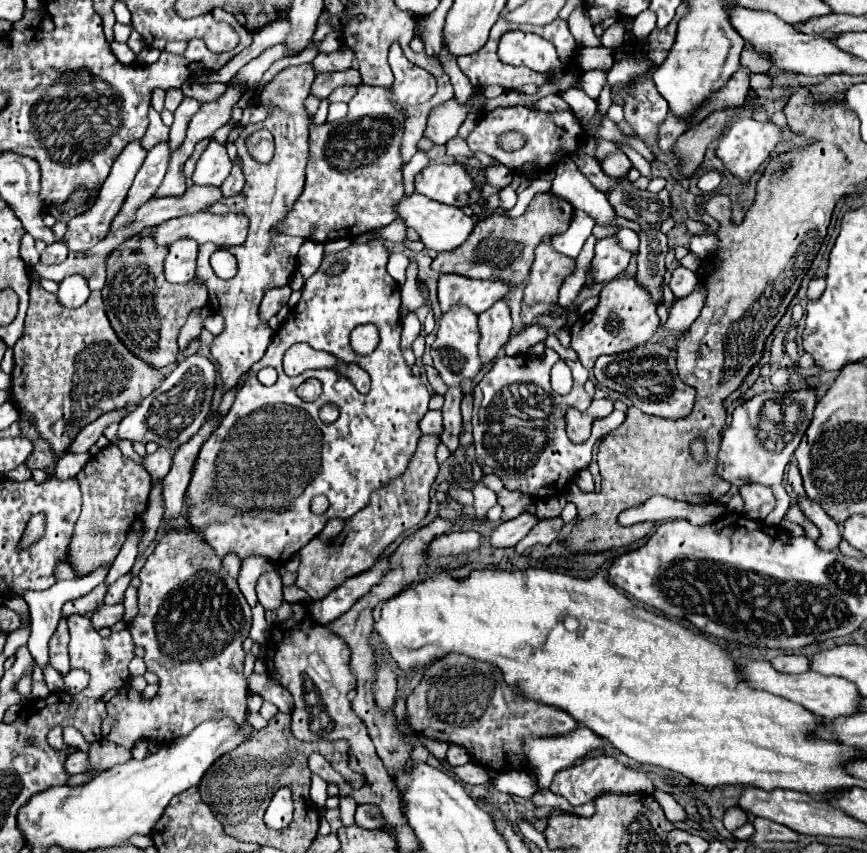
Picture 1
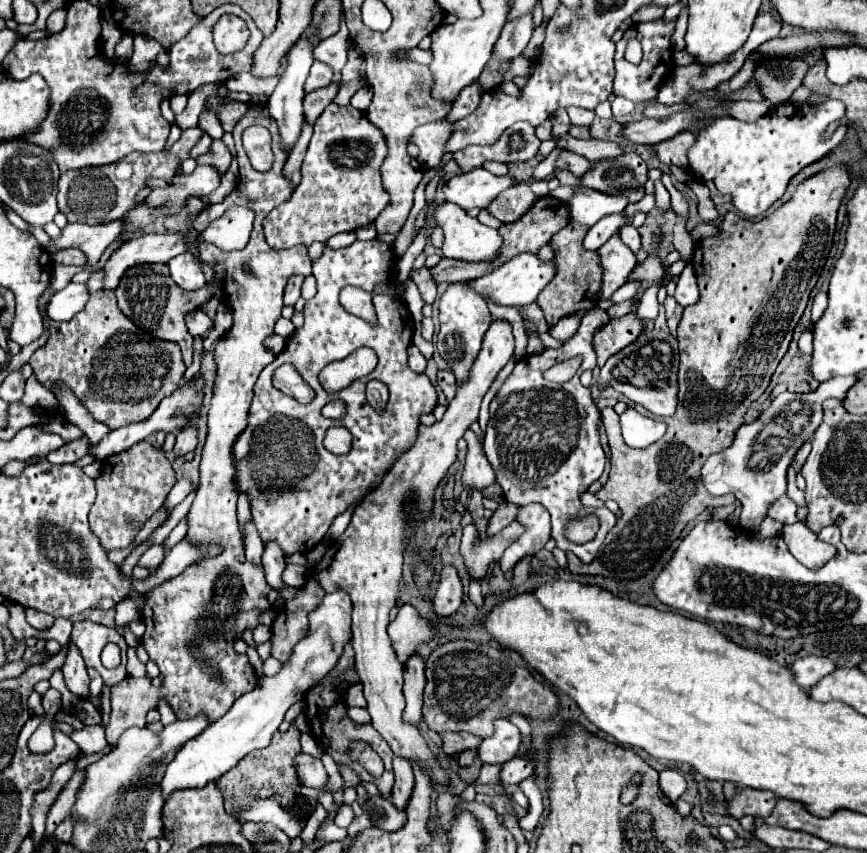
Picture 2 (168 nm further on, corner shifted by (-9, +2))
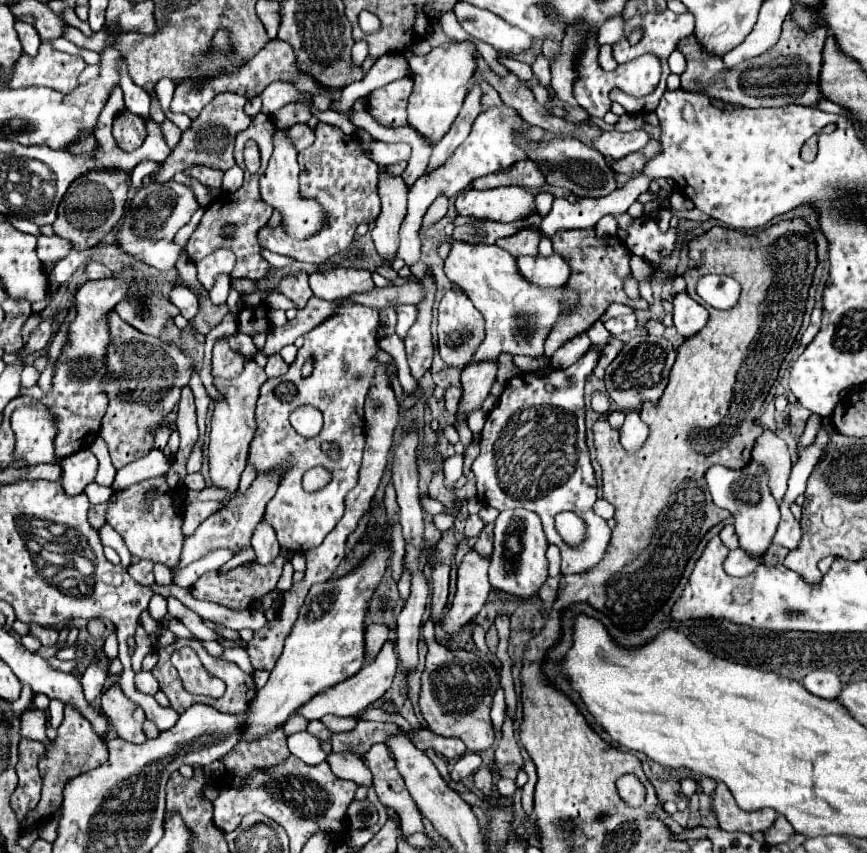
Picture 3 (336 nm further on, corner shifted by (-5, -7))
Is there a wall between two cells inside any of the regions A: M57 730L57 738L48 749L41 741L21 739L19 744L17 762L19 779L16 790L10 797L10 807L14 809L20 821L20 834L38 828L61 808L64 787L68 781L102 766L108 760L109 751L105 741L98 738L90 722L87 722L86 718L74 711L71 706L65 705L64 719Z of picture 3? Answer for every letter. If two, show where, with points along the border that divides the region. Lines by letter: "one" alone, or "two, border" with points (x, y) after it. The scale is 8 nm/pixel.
A: two, border (47, 749), (37, 763), (37, 770), (42, 781), (40, 798), (20, 822)

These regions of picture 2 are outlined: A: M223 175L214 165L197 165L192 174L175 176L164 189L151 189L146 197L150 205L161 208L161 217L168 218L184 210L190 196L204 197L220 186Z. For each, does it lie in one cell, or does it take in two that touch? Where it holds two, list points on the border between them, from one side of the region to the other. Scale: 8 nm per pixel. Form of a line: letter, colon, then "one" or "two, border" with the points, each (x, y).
A: one

